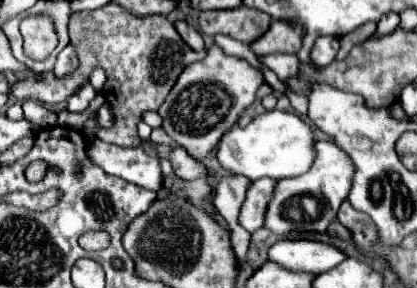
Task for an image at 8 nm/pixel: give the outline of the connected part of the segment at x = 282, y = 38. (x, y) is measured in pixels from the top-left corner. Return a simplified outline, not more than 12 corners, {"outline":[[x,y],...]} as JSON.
{"outline":[[274,21],[250,45],[256,57],[296,53],[302,27]]}

